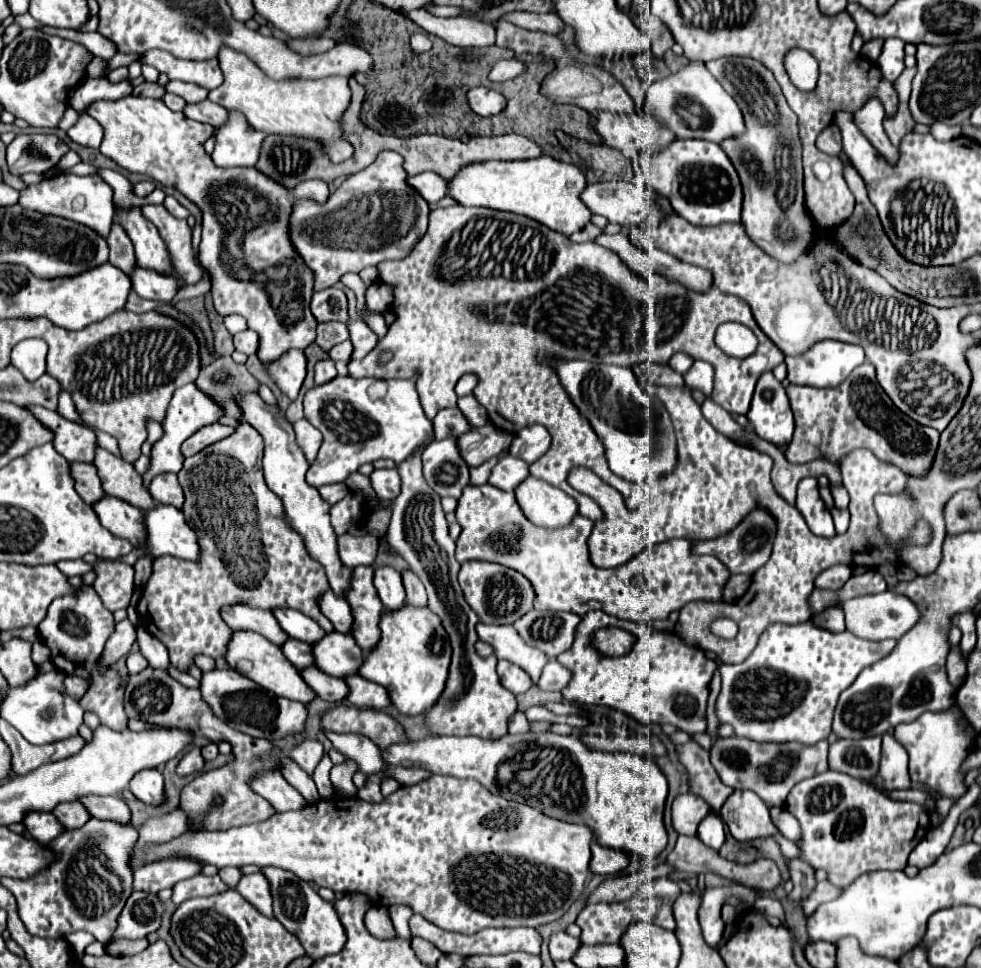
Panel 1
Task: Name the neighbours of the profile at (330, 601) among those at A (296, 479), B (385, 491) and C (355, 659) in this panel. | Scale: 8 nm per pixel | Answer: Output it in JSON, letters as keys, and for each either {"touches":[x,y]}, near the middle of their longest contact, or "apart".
{"A":{"touches":[336,594]},"B":"apart","C":{"touches":[342,633]}}

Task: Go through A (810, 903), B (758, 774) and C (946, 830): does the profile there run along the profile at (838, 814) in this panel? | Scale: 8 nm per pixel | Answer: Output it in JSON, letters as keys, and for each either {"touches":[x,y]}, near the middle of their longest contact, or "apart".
{"A":{"touches":[832,884]},"B":{"touches":[802,780]},"C":{"touches":[910,854]}}

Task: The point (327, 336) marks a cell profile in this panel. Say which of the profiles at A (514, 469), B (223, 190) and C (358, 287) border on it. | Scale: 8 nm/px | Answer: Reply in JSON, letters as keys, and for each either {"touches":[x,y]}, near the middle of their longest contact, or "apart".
{"A":"apart","B":{"touches":[316,332]},"C":"apart"}

